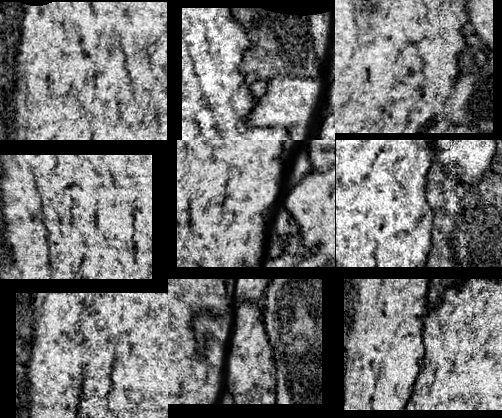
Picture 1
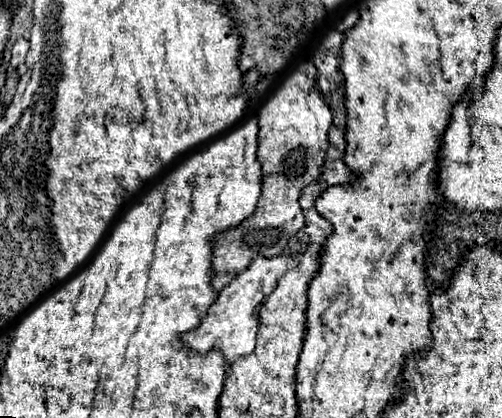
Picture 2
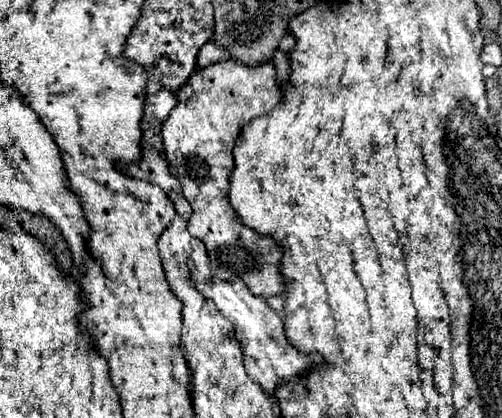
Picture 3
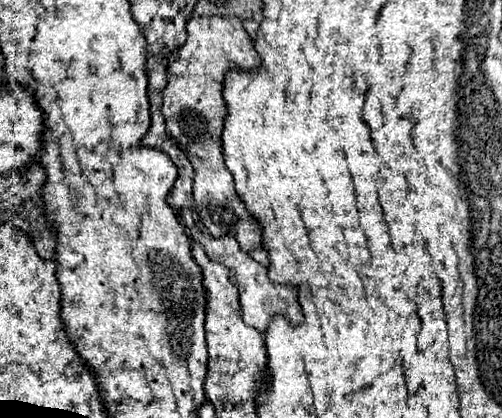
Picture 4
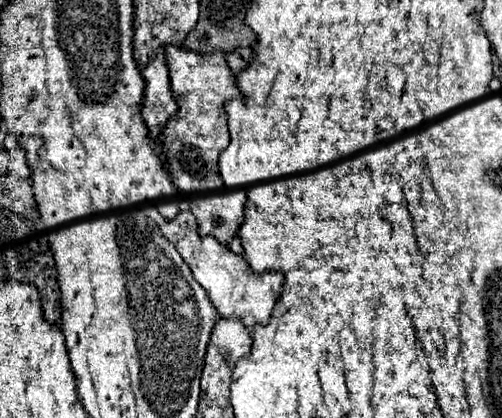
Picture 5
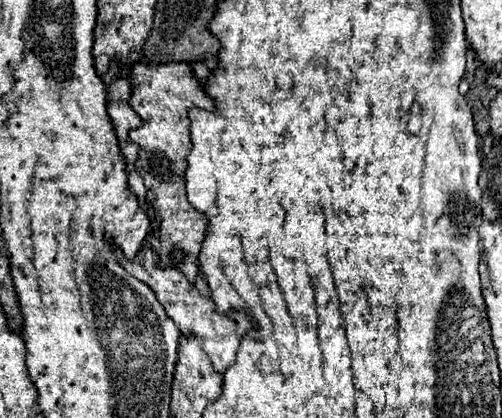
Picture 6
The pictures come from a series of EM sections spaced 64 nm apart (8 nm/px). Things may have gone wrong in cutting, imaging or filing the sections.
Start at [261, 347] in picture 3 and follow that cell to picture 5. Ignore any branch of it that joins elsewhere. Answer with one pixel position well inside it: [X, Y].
[231, 285]

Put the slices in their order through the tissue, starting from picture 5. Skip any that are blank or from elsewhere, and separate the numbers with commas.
5, 6, 1, 4, 2, 3

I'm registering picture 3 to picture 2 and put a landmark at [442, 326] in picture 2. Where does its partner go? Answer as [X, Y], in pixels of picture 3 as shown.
[61, 332]

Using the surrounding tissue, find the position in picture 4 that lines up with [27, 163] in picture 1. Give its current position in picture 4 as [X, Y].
[437, 85]

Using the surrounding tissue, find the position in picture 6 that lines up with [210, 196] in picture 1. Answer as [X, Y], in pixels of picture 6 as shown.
[251, 204]

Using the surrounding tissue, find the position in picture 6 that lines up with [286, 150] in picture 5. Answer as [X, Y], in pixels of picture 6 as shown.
[254, 152]

